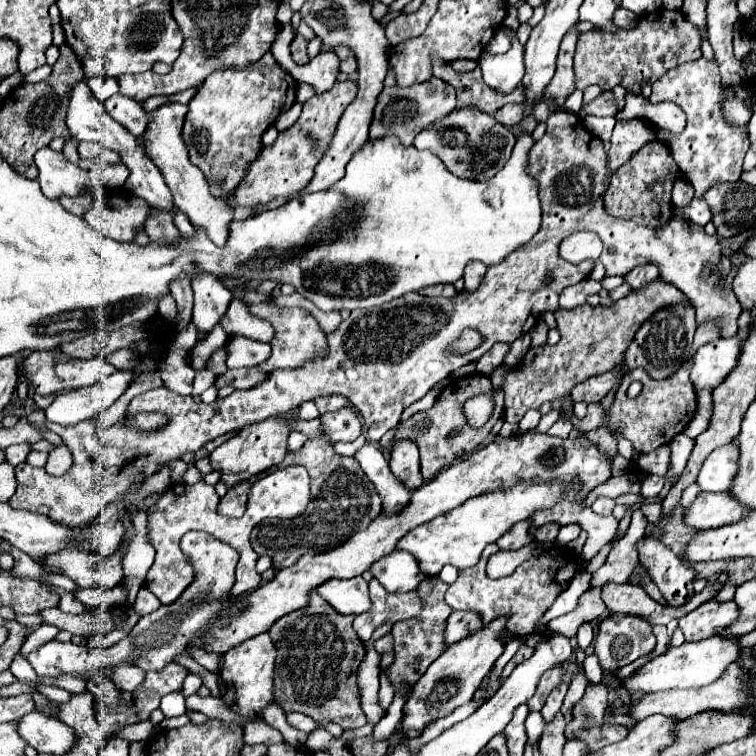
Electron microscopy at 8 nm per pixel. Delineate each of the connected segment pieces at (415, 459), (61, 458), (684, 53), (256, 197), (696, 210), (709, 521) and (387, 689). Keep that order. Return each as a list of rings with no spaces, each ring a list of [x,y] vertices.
[[[397,441],[391,459],[389,459],[391,473],[411,491],[421,487],[423,477],[419,473],[419,451],[413,441]]]
[[[61,445],[59,449],[49,453],[49,461],[47,461],[45,469],[49,475],[63,475],[63,473],[67,473],[71,463],[73,463],[73,457],[71,457],[69,449],[65,445]]]
[[[657,9],[649,15],[643,15],[637,19],[637,25],[631,29],[617,29],[615,33],[599,33],[589,31],[581,33],[579,45],[575,51],[575,77],[577,77],[577,89],[587,89],[589,85],[599,85],[603,91],[611,91],[615,85],[625,87],[629,93],[639,95],[643,83],[653,83],[667,70],[679,64],[695,61],[702,56],[701,36],[699,29],[689,23],[681,11],[669,11],[669,9]]]
[[[339,81],[331,91],[323,93],[323,97],[315,95],[307,103],[303,103],[303,113],[295,121],[295,125],[287,131],[281,131],[275,145],[263,147],[255,163],[251,163],[247,177],[241,181],[237,195],[227,199],[227,203],[231,207],[257,207],[275,197],[291,197],[299,193],[311,181],[315,165],[319,163],[327,149],[327,143],[331,143],[331,137],[335,135],[339,117],[343,115],[347,105],[353,103],[355,93],[357,85],[353,81]]]
[[[693,199],[685,209],[675,209],[675,217],[683,217],[683,219],[689,219],[693,223],[699,223],[699,225],[707,225],[711,221],[711,209],[707,205],[705,199]]]
[[[699,493],[697,499],[689,507],[683,509],[683,521],[691,529],[713,529],[719,525],[729,525],[731,521],[739,521],[747,513],[751,511],[749,509],[745,511],[743,505],[739,505],[729,493]]]
[[[382,670],[380,672],[380,689],[378,697],[381,707],[385,710],[387,710],[394,698],[394,687]]]

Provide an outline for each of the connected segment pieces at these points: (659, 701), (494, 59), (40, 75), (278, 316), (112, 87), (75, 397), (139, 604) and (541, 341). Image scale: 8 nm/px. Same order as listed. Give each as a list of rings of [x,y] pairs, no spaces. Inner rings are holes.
[[[729,665],[725,669],[725,673],[713,681],[711,685],[699,687],[699,689],[671,689],[671,691],[663,691],[663,693],[653,693],[653,695],[643,695],[639,701],[629,701],[627,703],[627,715],[633,721],[643,721],[649,715],[661,713],[673,721],[685,721],[689,717],[693,717],[695,713],[703,713],[703,711],[733,711],[735,707],[741,707],[745,701],[751,701],[751,697],[745,693],[745,683],[747,677],[741,673],[739,665]]]
[[[501,25],[512,38],[511,51],[505,55],[493,55],[489,51],[481,51],[477,63],[483,71],[483,79],[487,79],[487,85],[499,89],[501,93],[511,93],[515,85],[521,83],[525,74],[523,47],[519,45],[517,31]]]
[[[41,65],[39,69],[35,69],[35,71],[31,71],[29,75],[25,75],[25,77],[23,77],[23,83],[39,83],[39,81],[43,81],[49,73],[51,73],[51,67],[49,67],[49,65]]]
[[[223,277],[223,285],[229,291],[241,291],[239,299],[249,307],[249,311],[255,317],[269,321],[275,329],[275,335],[271,339],[273,353],[267,361],[263,362],[261,369],[267,369],[269,373],[277,369],[297,369],[297,367],[303,367],[311,359],[327,355],[327,335],[321,331],[315,317],[309,315],[305,309],[281,309],[271,303],[271,295],[261,295],[259,291],[245,291],[245,281],[237,277]]]
[[[93,77],[93,79],[87,79],[87,85],[91,87],[93,95],[103,103],[107,101],[111,95],[117,93],[119,85],[117,85],[117,79],[113,77]]]
[[[117,369],[113,375],[101,379],[87,389],[57,395],[55,401],[45,409],[45,417],[59,425],[73,425],[85,421],[113,405],[131,383],[133,371]]]
[[[143,587],[137,595],[137,601],[133,605],[133,609],[139,613],[139,615],[147,615],[147,613],[153,613],[155,609],[161,607],[161,601],[149,591],[147,587]]]
[[[540,320],[530,331],[531,347],[541,347],[547,342],[549,328],[543,320]]]

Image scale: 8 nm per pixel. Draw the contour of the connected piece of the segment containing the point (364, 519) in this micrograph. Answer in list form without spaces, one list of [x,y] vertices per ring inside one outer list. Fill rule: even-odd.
[[[311,439],[299,449],[299,465],[307,467],[309,477],[311,477],[311,503],[307,515],[299,521],[271,521],[271,523],[261,523],[251,531],[251,545],[257,555],[271,555],[273,567],[275,569],[285,569],[291,567],[303,553],[313,551],[327,551],[333,549],[335,545],[341,545],[351,533],[357,533],[359,529],[365,529],[383,509],[383,501],[379,499],[379,493],[371,481],[367,481],[365,473],[359,469],[359,463],[353,457],[341,457],[333,451],[333,443],[327,439]]]

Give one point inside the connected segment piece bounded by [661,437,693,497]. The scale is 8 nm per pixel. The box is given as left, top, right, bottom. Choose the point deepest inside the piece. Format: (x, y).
(680, 448)

